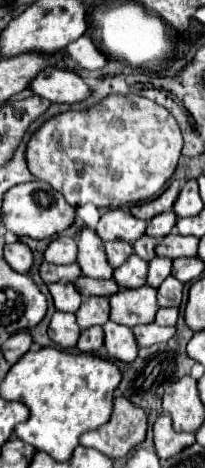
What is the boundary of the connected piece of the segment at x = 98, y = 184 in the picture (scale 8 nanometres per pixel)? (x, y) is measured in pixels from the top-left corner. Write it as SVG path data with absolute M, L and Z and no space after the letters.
M138 94L108 96L82 112L64 112L48 120L30 140L26 160L30 172L54 186L70 206L94 204L122 208L156 198L172 178L182 150L182 134L174 116Z

